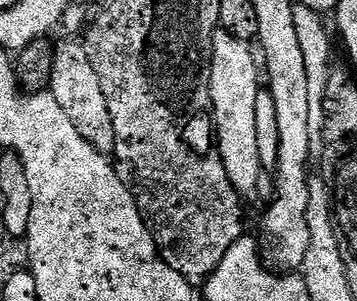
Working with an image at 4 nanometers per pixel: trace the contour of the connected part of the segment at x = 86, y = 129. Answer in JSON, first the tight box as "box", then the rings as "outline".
{"box":[50,40,115,155],"outline":[[[79,40],[59,42],[56,45],[50,92],[58,107],[66,111],[70,123],[78,127],[78,135],[82,135],[82,139],[86,139],[102,154],[108,155],[115,150],[114,119],[110,119],[106,95],[102,95],[102,79],[98,79],[98,71],[94,71],[94,63],[90,63],[88,50]]]}

